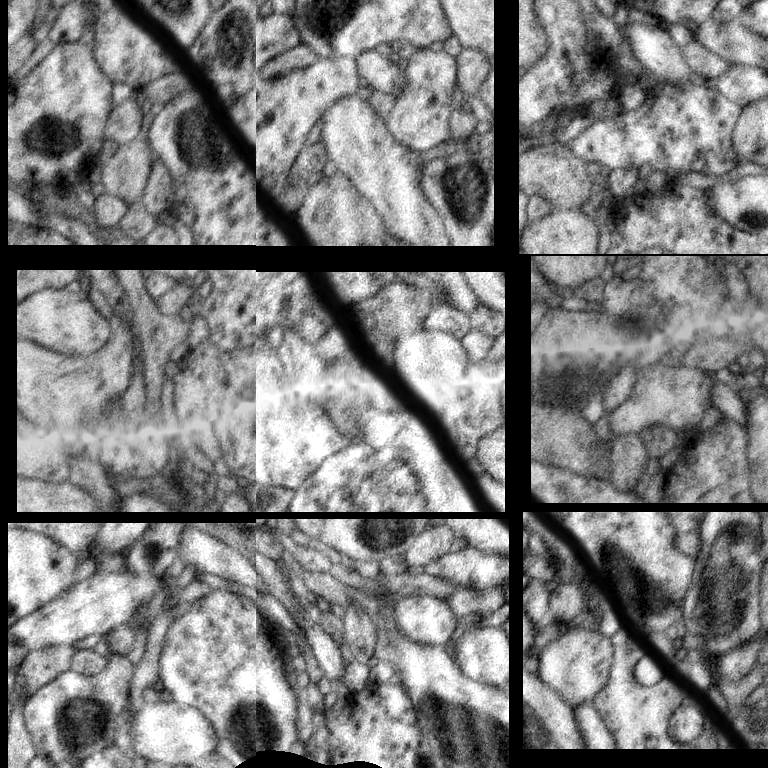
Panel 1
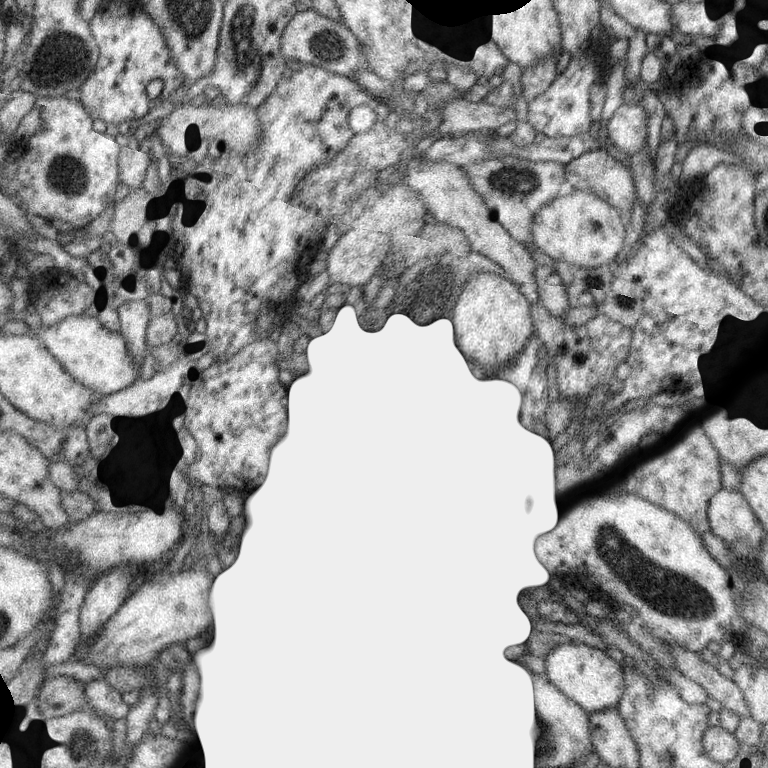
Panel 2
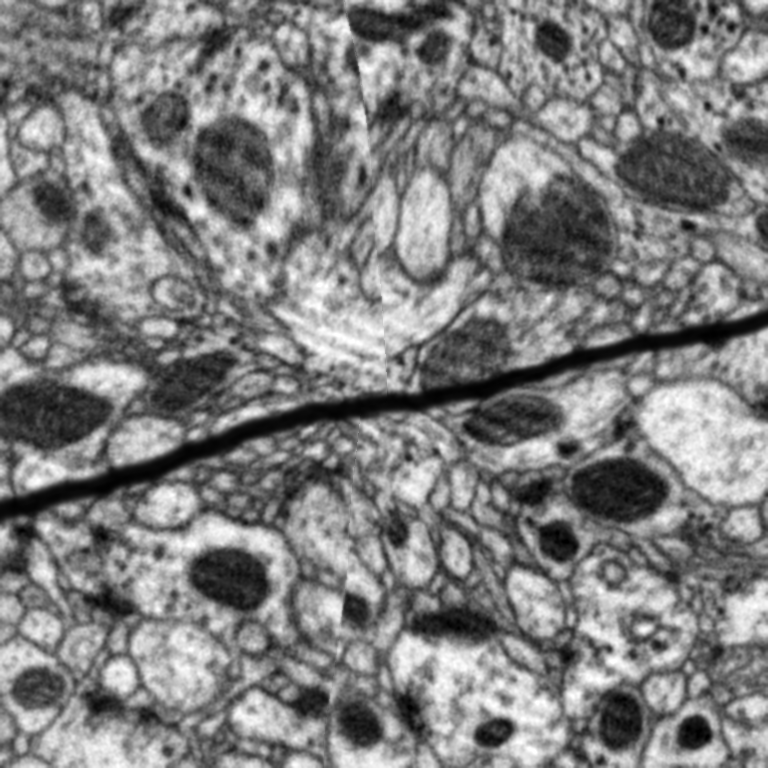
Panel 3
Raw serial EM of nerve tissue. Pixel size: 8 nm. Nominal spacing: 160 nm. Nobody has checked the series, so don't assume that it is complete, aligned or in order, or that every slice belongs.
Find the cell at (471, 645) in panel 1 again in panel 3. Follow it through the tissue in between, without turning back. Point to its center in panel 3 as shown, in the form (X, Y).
(410, 550)

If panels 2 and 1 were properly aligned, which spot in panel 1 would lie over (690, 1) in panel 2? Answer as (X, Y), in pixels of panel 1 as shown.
(674, 32)

